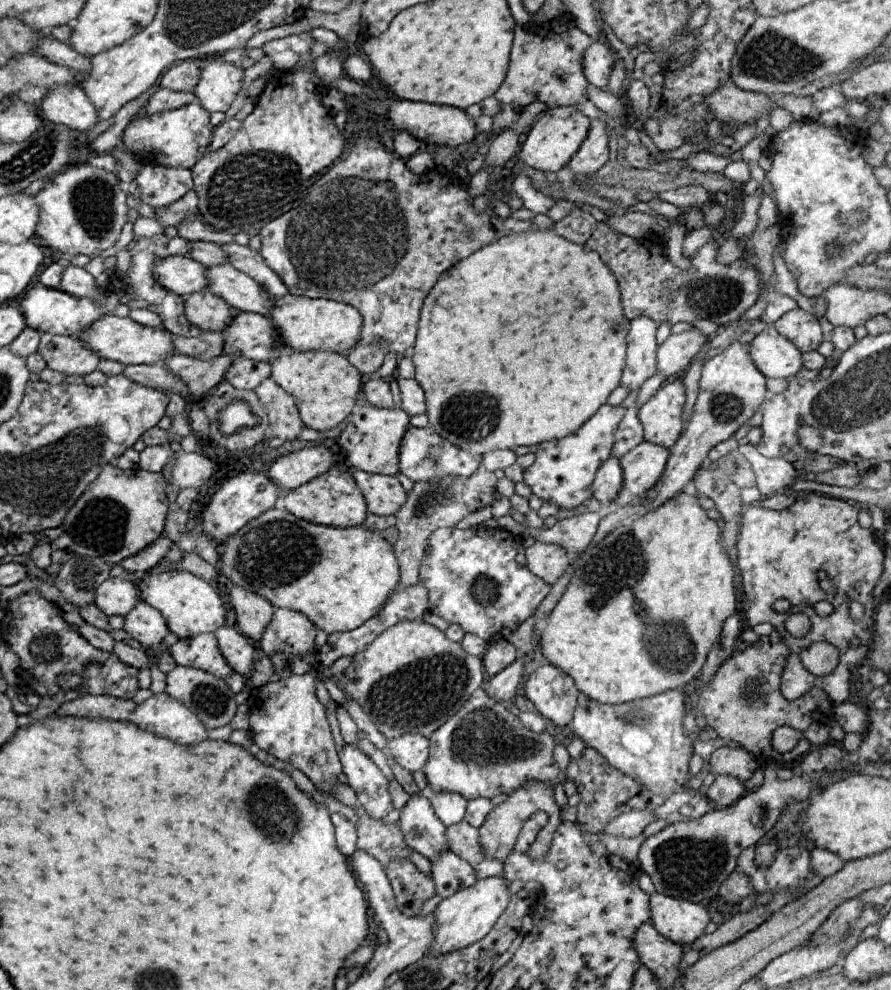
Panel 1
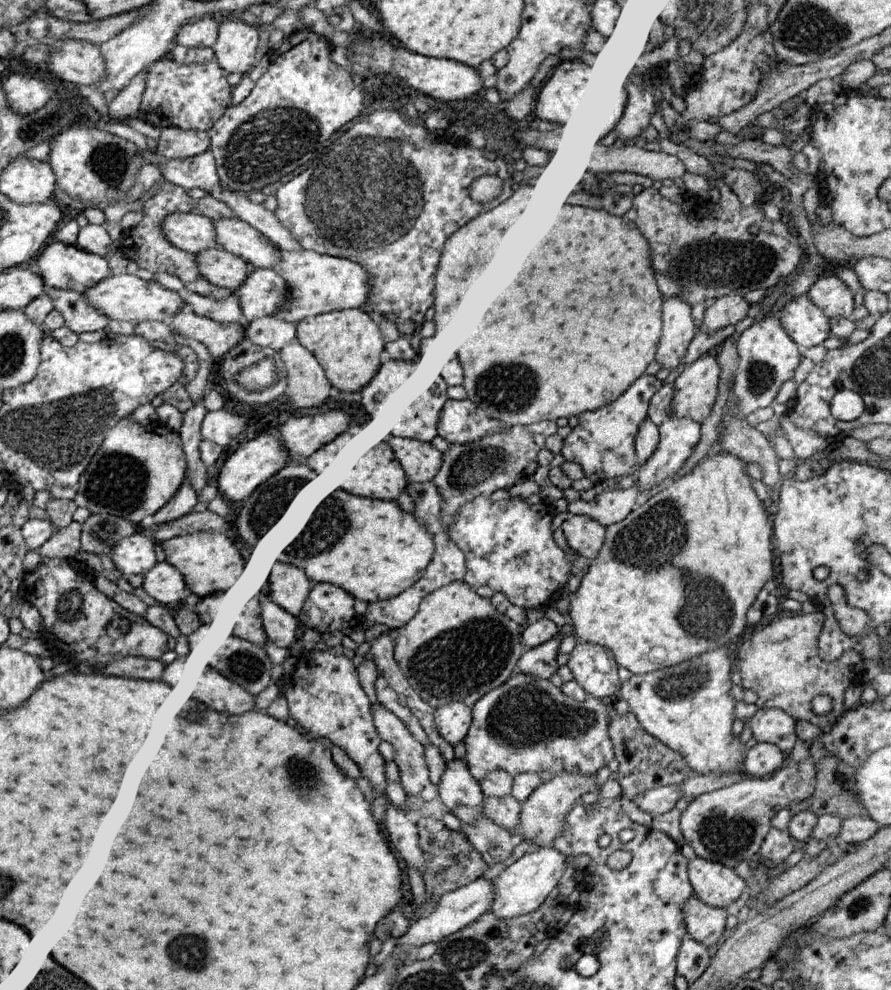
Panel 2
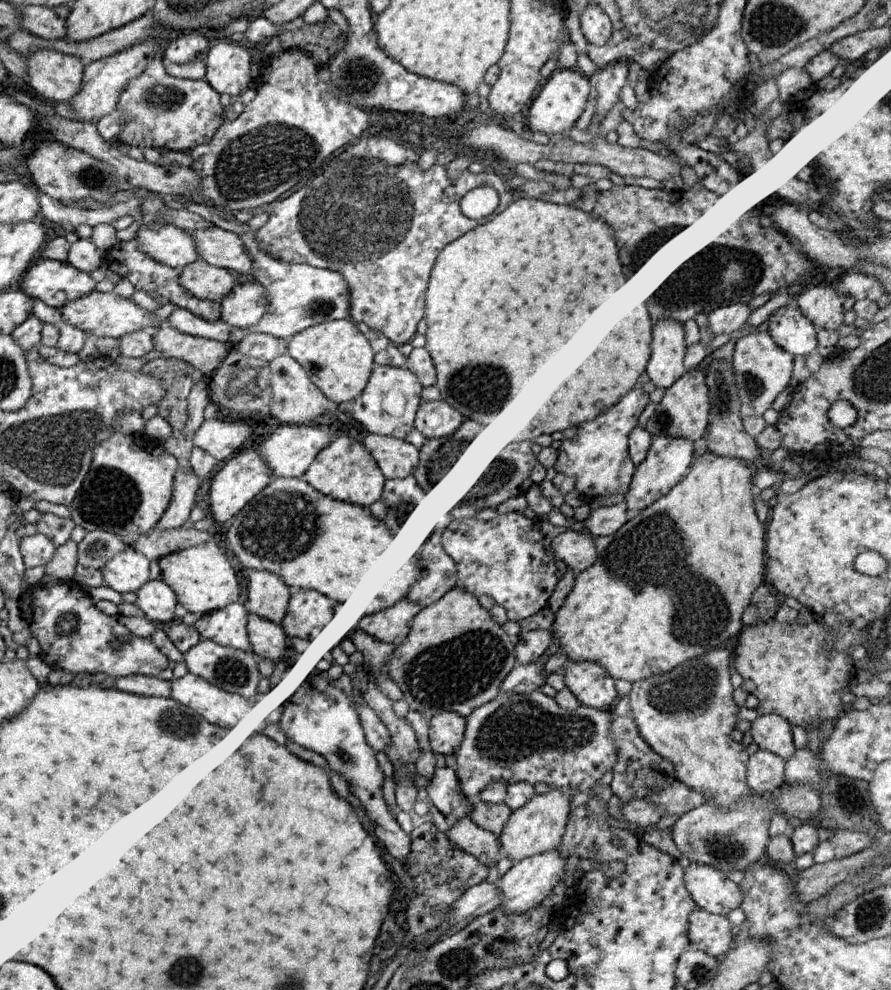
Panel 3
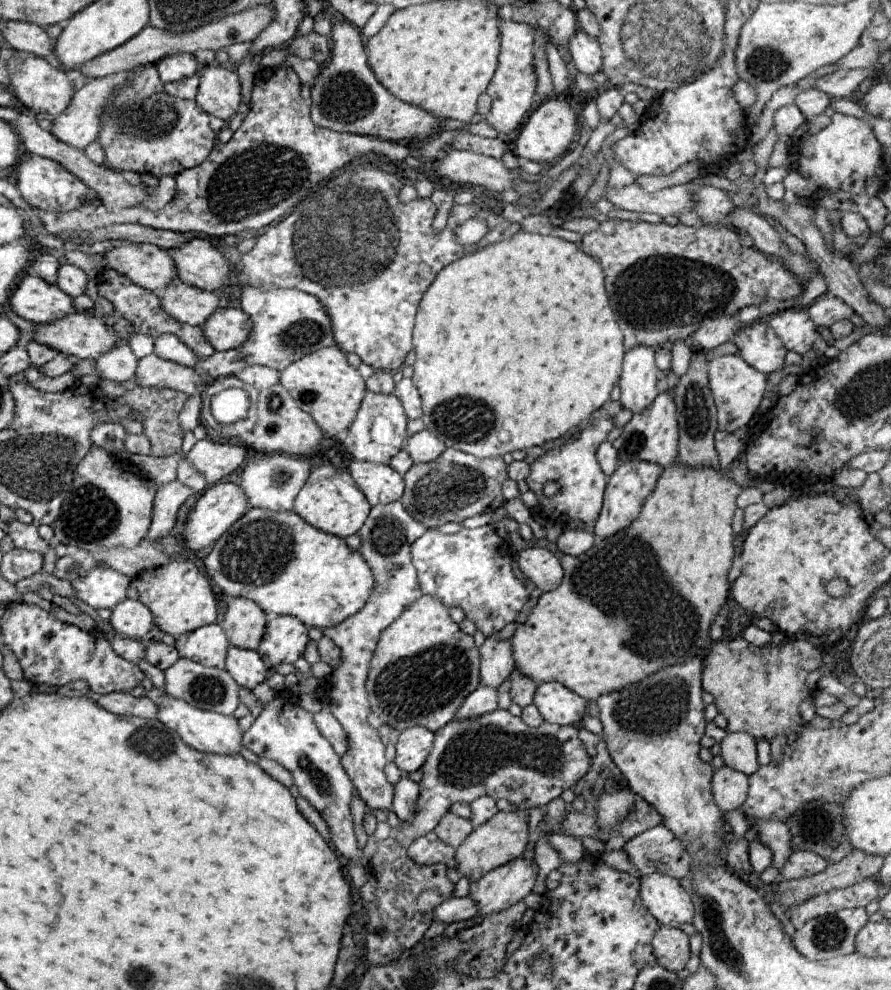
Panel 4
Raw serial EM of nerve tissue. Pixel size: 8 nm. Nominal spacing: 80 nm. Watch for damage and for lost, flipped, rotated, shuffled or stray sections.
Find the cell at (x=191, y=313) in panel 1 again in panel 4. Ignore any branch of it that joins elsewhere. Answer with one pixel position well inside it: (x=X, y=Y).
(x=190, y=305)

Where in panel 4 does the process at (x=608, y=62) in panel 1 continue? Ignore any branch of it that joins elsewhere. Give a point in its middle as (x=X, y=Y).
(x=586, y=52)

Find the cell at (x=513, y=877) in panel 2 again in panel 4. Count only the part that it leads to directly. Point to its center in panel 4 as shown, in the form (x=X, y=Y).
(x=497, y=891)

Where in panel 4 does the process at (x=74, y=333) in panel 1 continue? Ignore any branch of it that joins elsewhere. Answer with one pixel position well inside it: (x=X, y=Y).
(x=38, y=301)

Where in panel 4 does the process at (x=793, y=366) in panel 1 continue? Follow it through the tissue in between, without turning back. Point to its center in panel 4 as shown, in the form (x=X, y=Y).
(x=757, y=344)

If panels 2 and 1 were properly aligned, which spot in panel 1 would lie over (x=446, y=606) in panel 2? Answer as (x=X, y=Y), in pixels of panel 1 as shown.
(x=407, y=635)

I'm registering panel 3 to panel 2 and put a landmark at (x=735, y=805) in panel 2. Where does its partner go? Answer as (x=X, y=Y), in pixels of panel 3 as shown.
(x=735, y=817)

